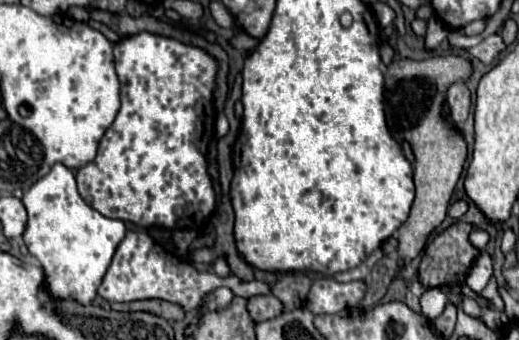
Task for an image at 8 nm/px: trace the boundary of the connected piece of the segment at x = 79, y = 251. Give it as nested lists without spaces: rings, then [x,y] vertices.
[[[55,164],[47,176],[37,180],[23,196],[27,208],[27,226],[23,232],[25,246],[39,258],[45,272],[49,296],[91,304],[97,288],[111,264],[115,248],[125,236],[125,224],[93,210],[77,192],[75,176],[63,164]]]

